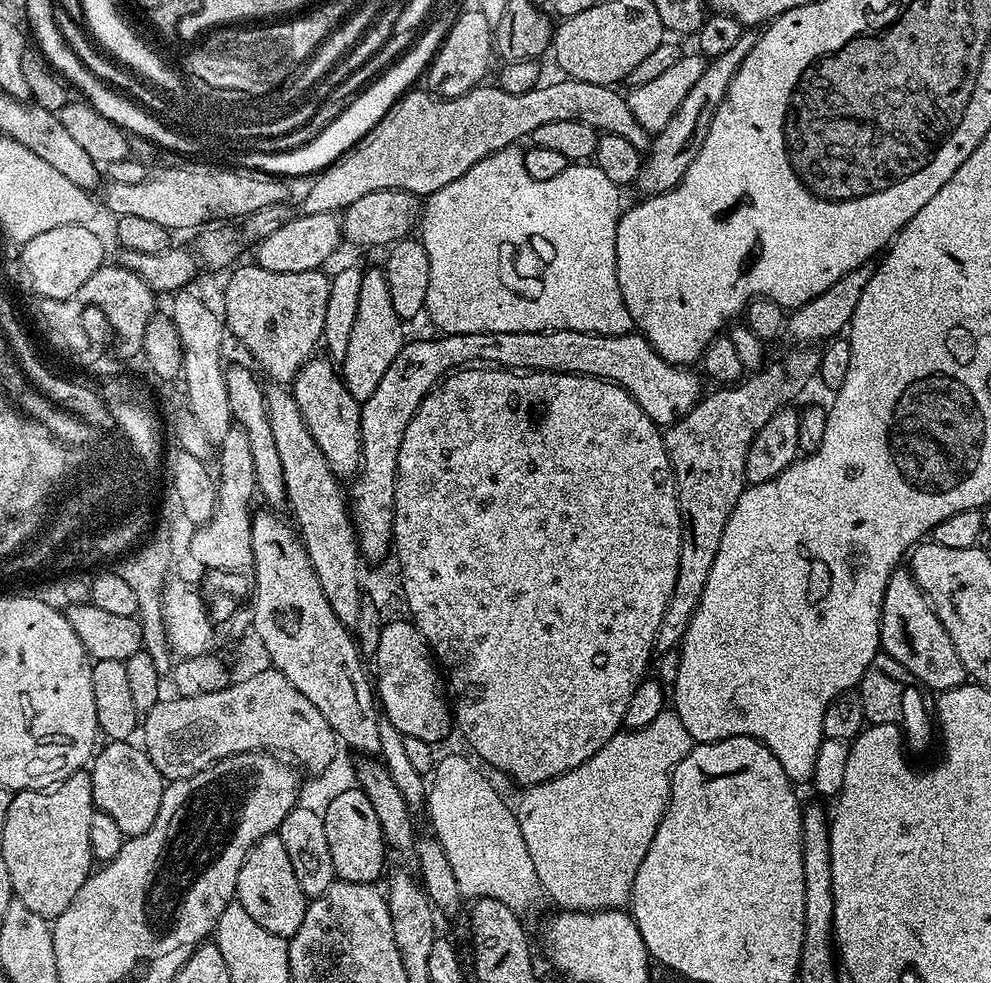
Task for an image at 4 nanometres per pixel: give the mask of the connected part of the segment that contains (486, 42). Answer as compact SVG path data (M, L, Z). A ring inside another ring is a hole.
M478 10L461 11L427 67L427 87L440 98L466 94L483 81L480 79L487 74L488 67L492 64L492 56L494 57L493 24L486 18L486 14Z

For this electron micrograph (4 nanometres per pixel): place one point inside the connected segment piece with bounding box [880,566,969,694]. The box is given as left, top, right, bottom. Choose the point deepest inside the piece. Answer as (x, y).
(910, 631)

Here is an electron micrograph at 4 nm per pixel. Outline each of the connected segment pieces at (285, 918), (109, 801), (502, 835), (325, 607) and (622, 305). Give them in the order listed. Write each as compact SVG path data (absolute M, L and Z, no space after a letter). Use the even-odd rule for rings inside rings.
M279 834L263 836L254 847L248 849L246 858L238 870L235 899L270 934L285 938L293 936L302 926L302 918L308 909L309 897L305 896L302 886L298 886L298 877L294 875L294 866L286 855L286 846L282 846Z
M114 740L105 745L95 753L90 764L92 803L99 811L114 818L125 838L146 834L146 830L154 826L154 818L158 818L158 806L162 806L166 781L154 762L150 762L143 747L136 745L135 748L135 743L127 740Z
M441 755L437 759L426 788L427 812L428 820L432 823L431 831L438 842L442 842L442 850L446 850L446 858L450 858L450 866L454 869L454 878L458 878L461 897L472 900L498 898L498 902L506 902L506 906L517 914L524 914L527 908L534 907L542 900L538 874L534 874L534 862L530 862L530 850L526 850L526 838L522 838L515 811L466 757Z
M263 511L253 515L250 530L250 546L254 554L254 587L250 597L251 631L266 646L271 667L277 668L290 682L290 686L294 686L294 690L306 694L306 698L310 698L310 702L318 706L318 714L322 714L322 718L330 722L341 745L349 744L354 751L364 752L360 754L379 753L378 726L382 716L378 711L373 681L369 673L368 676L364 673L365 661L357 648L353 633L338 619L334 610L330 610L330 602L326 602L326 594L322 594L314 566L293 525L287 519L284 521L275 511Z
M519 147L503 148L470 166L462 178L450 182L450 186L442 186L435 194L427 197L422 204L422 219L418 224L418 236L424 245L430 262L430 286L426 290L426 316L440 327L441 333L449 336L458 334L474 334L475 332L557 332L558 330L578 330L579 332L597 332L603 336L627 336L634 325L630 318L630 310L626 310L626 302L622 298L622 290L618 286L616 273L616 231L612 224L618 224L622 215L620 208L621 189L602 170L592 162L572 162L558 178L550 178L550 182L538 182L538 178L530 178L530 170L526 170L524 153Z

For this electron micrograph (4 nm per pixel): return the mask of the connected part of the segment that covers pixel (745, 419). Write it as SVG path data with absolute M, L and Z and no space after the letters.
M796 346L793 349L781 358L780 368L769 363L762 371L749 375L735 386L720 386L715 389L717 392L709 396L707 393L677 424L663 433L672 475L676 480L684 547L679 556L674 590L655 635L653 647L657 653L678 648L689 628L690 618L706 588L726 522L746 487L746 454L758 430L762 430L762 426L766 426L778 410L795 405L804 387L817 379L821 349L816 346Z

